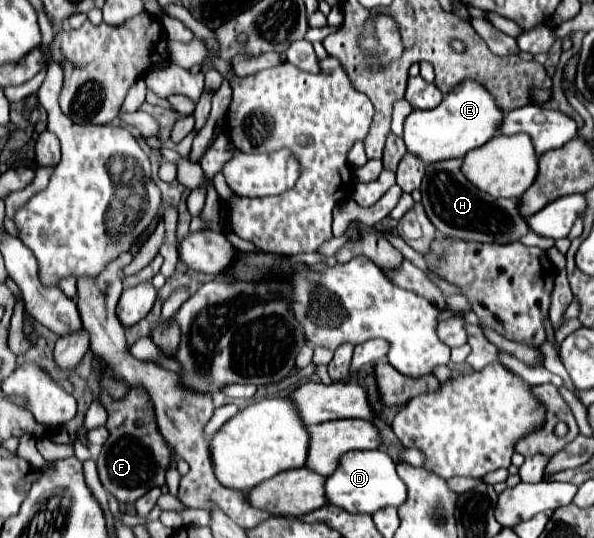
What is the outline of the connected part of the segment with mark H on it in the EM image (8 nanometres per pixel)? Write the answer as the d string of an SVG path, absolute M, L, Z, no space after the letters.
M461 158L429 164L425 168L425 182L421 182L421 194L429 220L447 236L483 244L507 244L529 232L527 218L519 210L519 198L491 198L477 190L477 186L461 174Z

